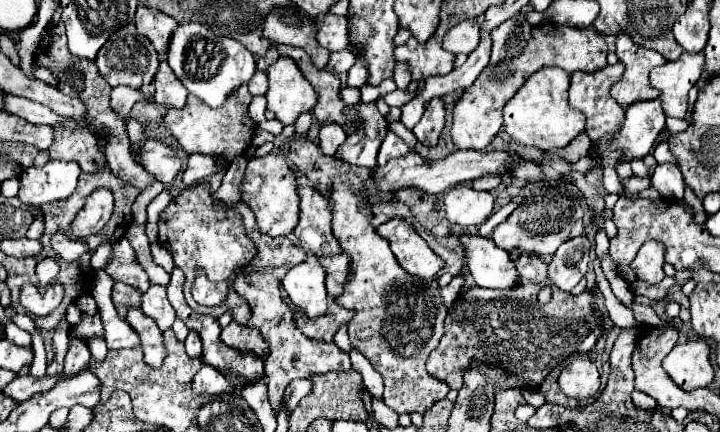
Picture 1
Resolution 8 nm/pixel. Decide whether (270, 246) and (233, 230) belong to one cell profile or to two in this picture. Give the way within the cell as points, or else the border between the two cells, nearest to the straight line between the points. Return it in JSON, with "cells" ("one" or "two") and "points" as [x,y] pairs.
{"cells":"two","points":[[216,209],[217,211],[234,210],[236,214],[241,215],[245,233],[247,237],[251,238],[256,247],[254,260],[246,266]]}

